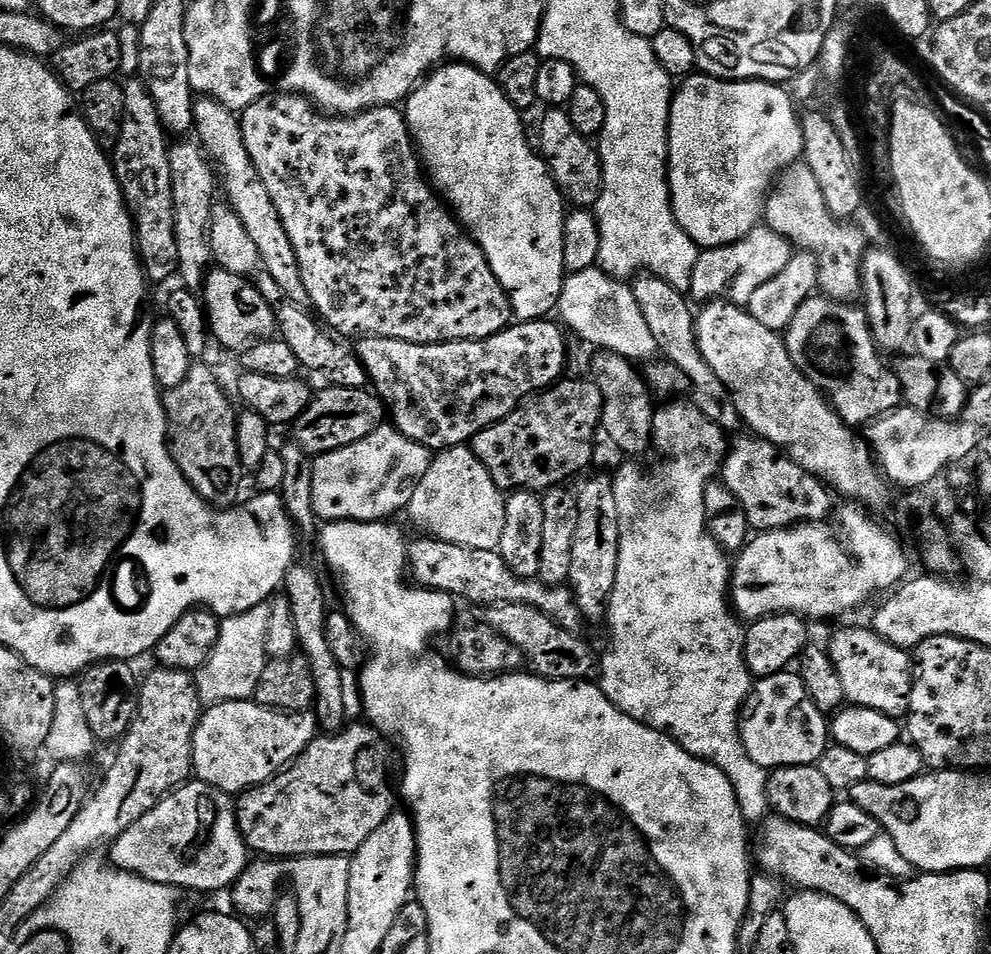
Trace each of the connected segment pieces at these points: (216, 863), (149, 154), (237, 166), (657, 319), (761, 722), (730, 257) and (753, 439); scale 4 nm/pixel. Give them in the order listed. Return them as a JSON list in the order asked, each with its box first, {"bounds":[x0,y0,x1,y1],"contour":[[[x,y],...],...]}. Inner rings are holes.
[{"bounds":[111,779,250,892],"contour":[[[198,779],[163,796],[150,814],[142,814],[130,830],[111,841],[111,848],[111,863],[120,871],[133,872],[150,882],[168,884],[177,890],[189,888],[192,892],[231,889],[250,863],[250,849],[236,821],[233,797]]]},{"bounds":[110,78,180,281],"contour":[[[138,78],[124,84],[122,130],[110,152],[112,169],[120,183],[124,203],[136,226],[140,263],[149,281],[168,280],[180,270],[178,242],[174,239],[174,194],[170,182],[169,141],[158,118],[158,106]]]},{"bounds":[192,98,308,306],"contour":[[[200,98],[192,105],[194,110],[194,136],[203,153],[214,165],[219,187],[226,195],[226,202],[238,214],[242,226],[246,226],[246,234],[254,241],[258,249],[260,268],[282,289],[284,299],[292,300],[301,306],[308,304],[306,286],[302,283],[302,270],[298,270],[298,254],[294,254],[294,246],[290,246],[290,237],[286,235],[286,226],[282,226],[282,218],[278,218],[278,210],[274,210],[274,202],[270,202],[270,194],[258,178],[258,170],[254,170],[254,162],[250,162],[250,154],[246,150],[246,142],[242,138],[240,116],[232,112],[222,102]]]},{"bounds":[630,274,742,433],"contour":[[[651,274],[637,275],[630,285],[634,298],[638,300],[638,306],[641,307],[642,315],[646,318],[651,333],[654,334],[654,341],[656,341],[663,359],[678,366],[686,374],[691,403],[695,404],[698,410],[702,410],[702,414],[706,414],[706,418],[710,418],[710,422],[723,428],[725,433],[739,433],[742,421],[738,414],[738,406],[734,402],[730,390],[722,382],[722,378],[718,378],[718,374],[714,374],[714,370],[710,370],[706,358],[702,358],[702,350],[698,346],[696,337],[696,316],[694,308],[692,312],[691,306],[693,307],[693,305],[690,303],[689,297],[685,293],[679,292],[674,286],[670,286],[670,282]]]},{"bounds":[740,670,830,770],"contour":[[[785,670],[773,676],[759,677],[753,683],[748,699],[745,700],[740,718],[740,737],[746,746],[746,754],[754,758],[758,766],[775,770],[793,768],[803,764],[815,765],[830,745],[830,720],[814,706],[802,678],[795,671]]]},{"bounds":[691,226,794,306],"contour":[[[767,226],[752,228],[746,238],[733,244],[703,249],[692,271],[691,299],[746,306],[758,286],[777,276],[790,262],[793,254],[794,245]]]},{"bounds":[722,434,834,533],"contour":[[[755,434],[747,435],[736,438],[741,440],[731,441],[722,465],[722,479],[734,498],[742,502],[749,529],[761,533],[770,532],[773,528],[795,528],[797,524],[827,521],[834,499],[828,485],[814,474],[802,470],[798,462],[791,460],[770,441]]]}]

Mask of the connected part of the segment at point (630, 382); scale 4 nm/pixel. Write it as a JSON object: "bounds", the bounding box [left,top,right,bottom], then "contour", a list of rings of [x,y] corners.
{"bounds":[591,351,657,458],"contour":[[[597,351],[592,360],[591,375],[599,381],[604,395],[604,412],[600,416],[602,432],[611,443],[622,446],[625,457],[640,458],[644,451],[649,451],[652,439],[652,423],[657,409],[652,408],[653,393],[648,381],[644,379],[641,369],[631,360],[618,353]]]}

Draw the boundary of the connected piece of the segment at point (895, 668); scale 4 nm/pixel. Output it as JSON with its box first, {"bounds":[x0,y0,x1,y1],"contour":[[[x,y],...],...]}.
{"bounds":[826,627,912,718],"contour":[[[871,627],[844,628],[826,644],[828,657],[842,678],[844,699],[857,708],[878,710],[893,718],[907,717],[912,693],[912,657],[905,649],[886,642]]]}

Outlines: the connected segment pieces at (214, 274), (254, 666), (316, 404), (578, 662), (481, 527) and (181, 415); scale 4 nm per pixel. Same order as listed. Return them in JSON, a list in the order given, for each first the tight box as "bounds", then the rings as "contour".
[{"bounds":[202,267,277,350],"contour":[[[213,267],[204,278],[202,289],[204,313],[208,315],[208,330],[213,341],[224,348],[243,350],[251,348],[257,340],[269,339],[277,331],[276,313],[258,294],[251,279],[230,274],[226,270]]]},{"bounds":[194,602,271,706],"contour":[[[265,602],[221,619],[218,643],[214,645],[210,658],[206,658],[204,665],[194,674],[201,705],[211,706],[255,697],[258,678],[262,678],[262,670],[269,661],[266,654],[266,630],[270,626],[271,609],[271,603]]]},{"bounds":[290,386,386,458],"contour":[[[324,386],[321,389],[321,392],[317,391],[313,395],[310,406],[306,406],[306,410],[290,428],[291,439],[298,446],[302,446],[302,450],[306,450],[309,456],[315,458],[327,452],[342,450],[342,446],[362,442],[362,438],[366,438],[375,428],[379,428],[385,423],[386,409],[384,402],[376,395],[375,391],[368,388],[350,390],[349,388],[334,388],[331,386]]]},{"bounds":[483,604,598,681],"contour":[[[501,604],[483,609],[483,627],[496,631],[512,643],[523,656],[523,663],[543,680],[587,681],[598,664],[597,653],[592,653],[588,644],[579,640],[576,632],[560,628],[542,610],[525,604]]]},{"bounds":[406,446,506,550],"contour":[[[461,446],[458,448],[448,448],[444,452],[437,452],[430,462],[430,470],[418,482],[414,490],[414,498],[410,498],[406,509],[406,516],[409,516],[418,527],[421,533],[429,537],[450,542],[454,546],[466,546],[470,550],[490,550],[499,549],[502,542],[502,529],[506,526],[506,506],[504,505],[505,493],[490,478],[486,466],[474,455],[471,447]]]},{"bounds":[162,362,246,509],"contour":[[[204,362],[193,363],[186,379],[180,385],[167,389],[162,399],[164,412],[168,416],[168,435],[174,462],[207,504],[222,509],[233,507],[241,499],[240,479],[246,476],[246,470],[238,458],[238,412],[232,409],[215,370],[207,368]]]}]

